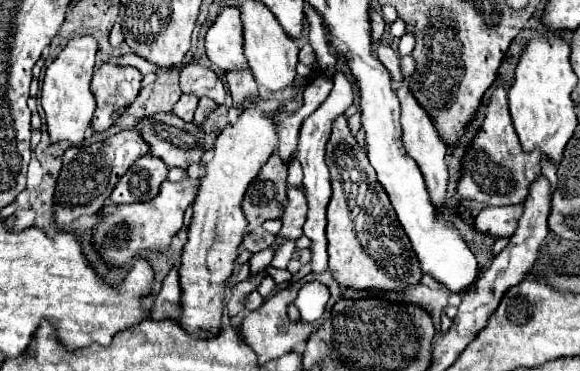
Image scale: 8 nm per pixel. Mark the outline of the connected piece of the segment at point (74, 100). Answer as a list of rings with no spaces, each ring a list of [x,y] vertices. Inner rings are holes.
[[[79,35],[67,43],[67,47],[59,53],[59,57],[47,67],[43,87],[41,87],[41,107],[47,119],[47,133],[51,143],[69,141],[69,143],[83,143],[85,131],[93,117],[95,101],[89,89],[93,67],[97,55],[97,41],[91,35]]]

